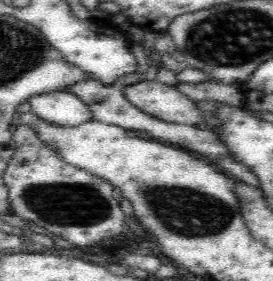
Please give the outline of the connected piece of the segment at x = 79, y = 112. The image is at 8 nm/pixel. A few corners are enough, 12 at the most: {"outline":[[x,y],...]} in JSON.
{"outline":[[72,92],[36,95],[31,111],[50,125],[78,127],[90,108]]}

